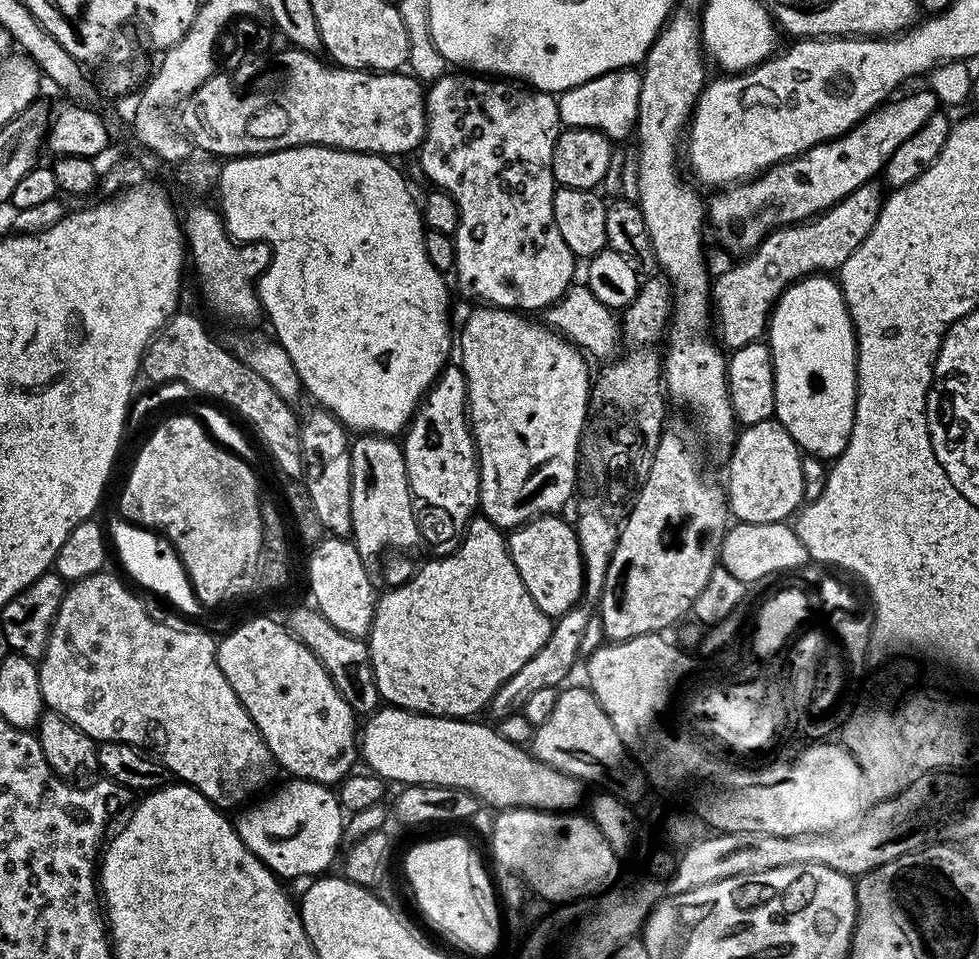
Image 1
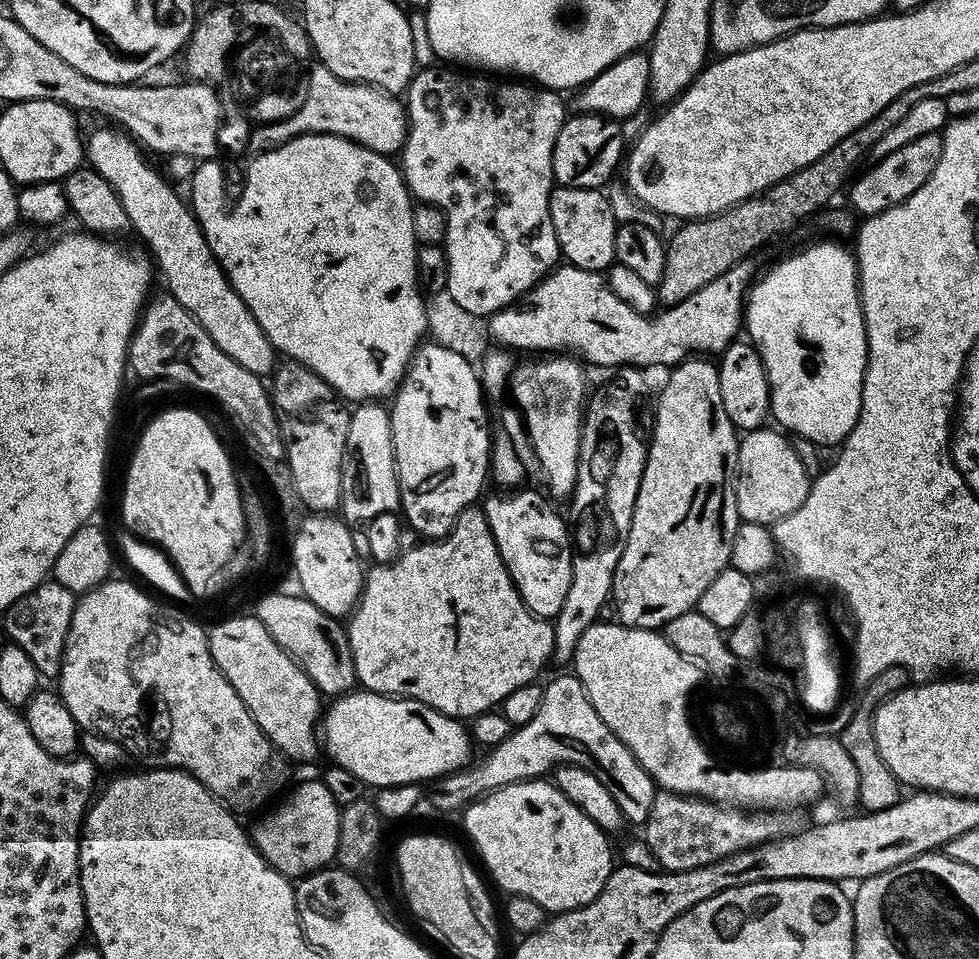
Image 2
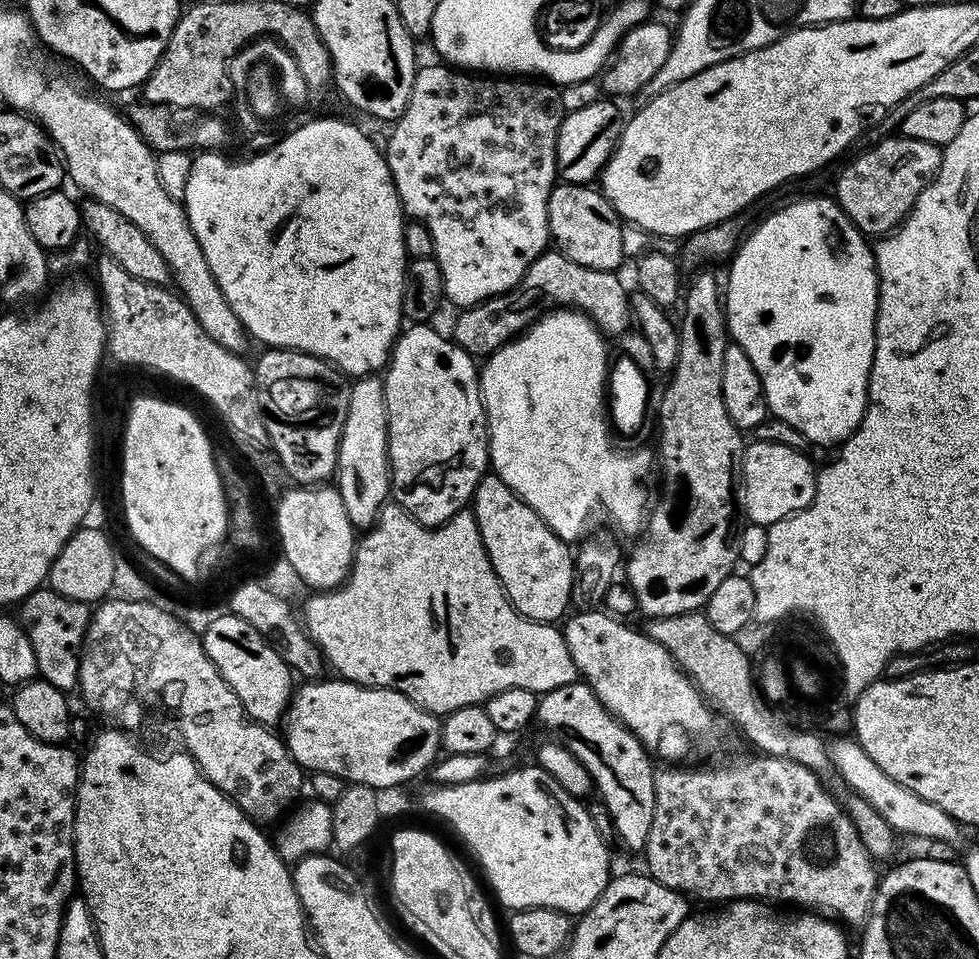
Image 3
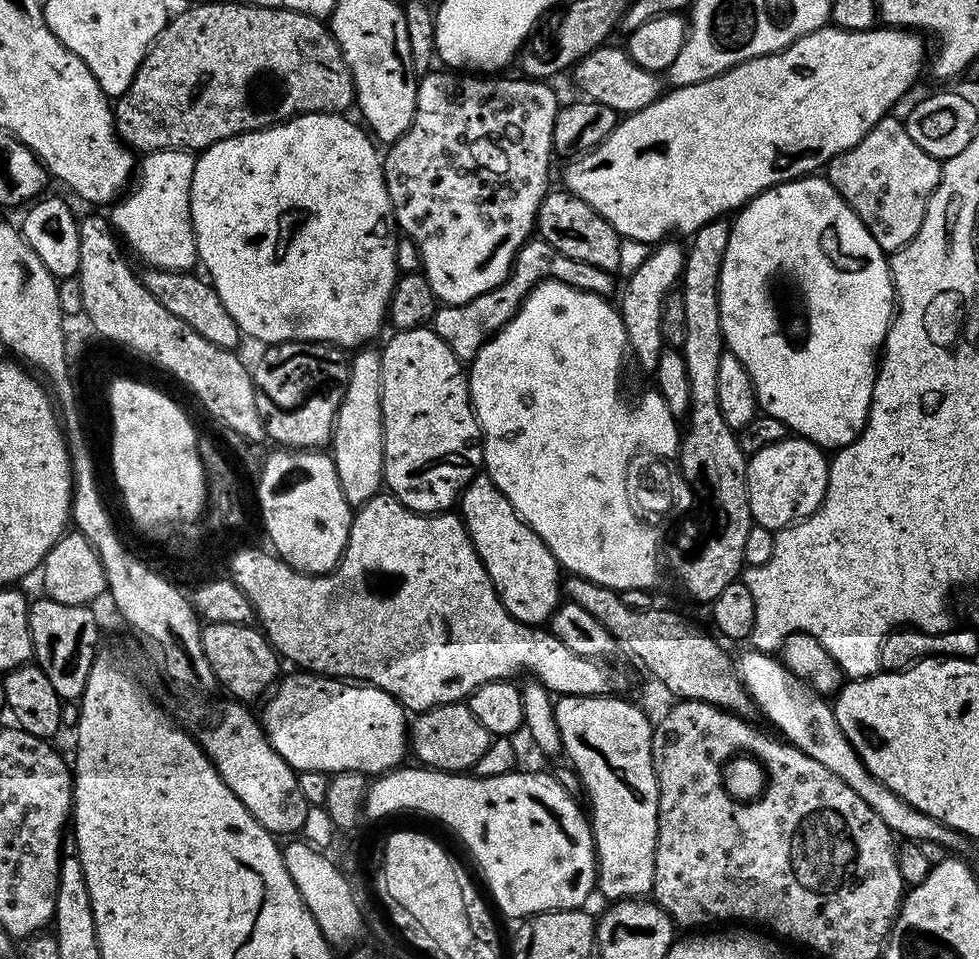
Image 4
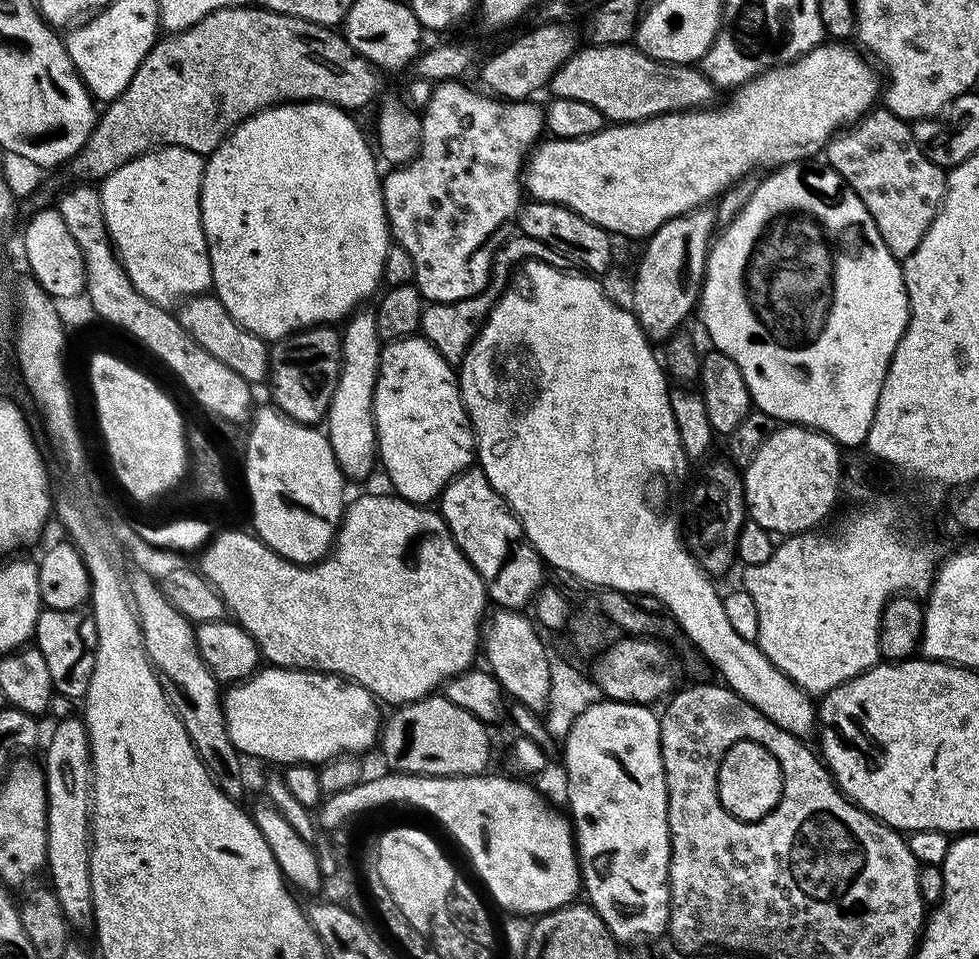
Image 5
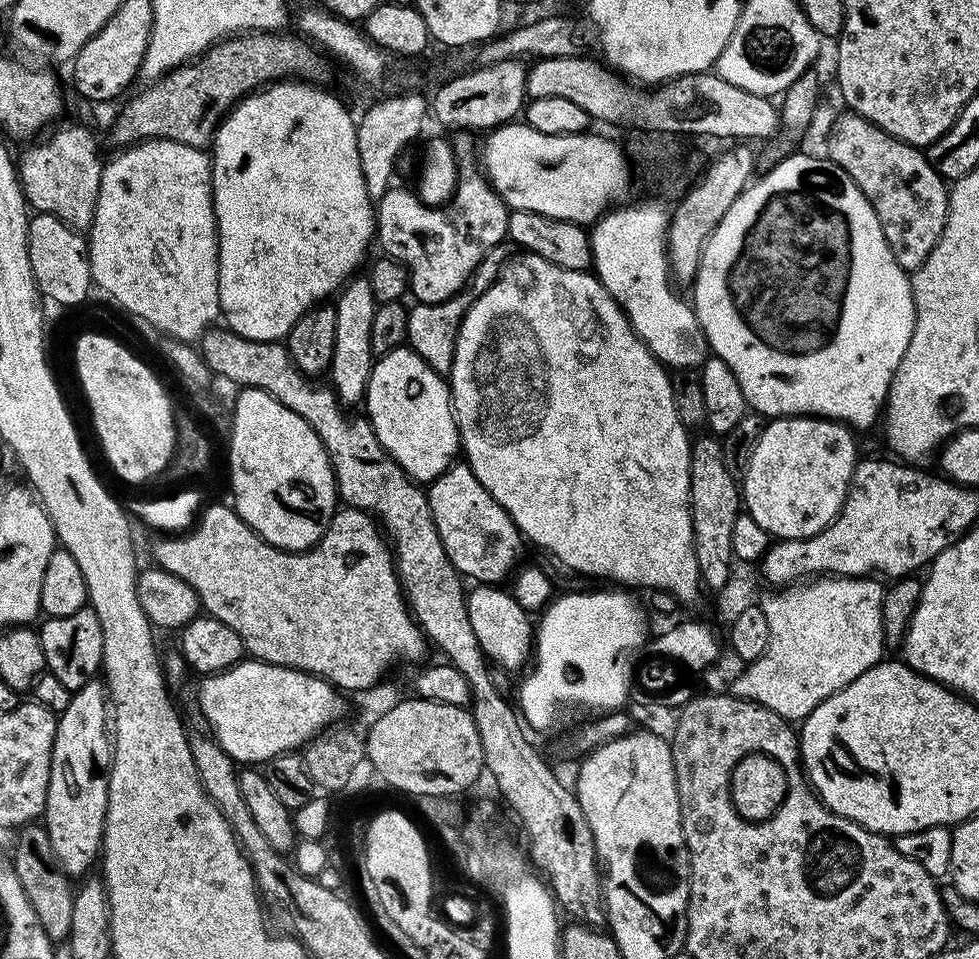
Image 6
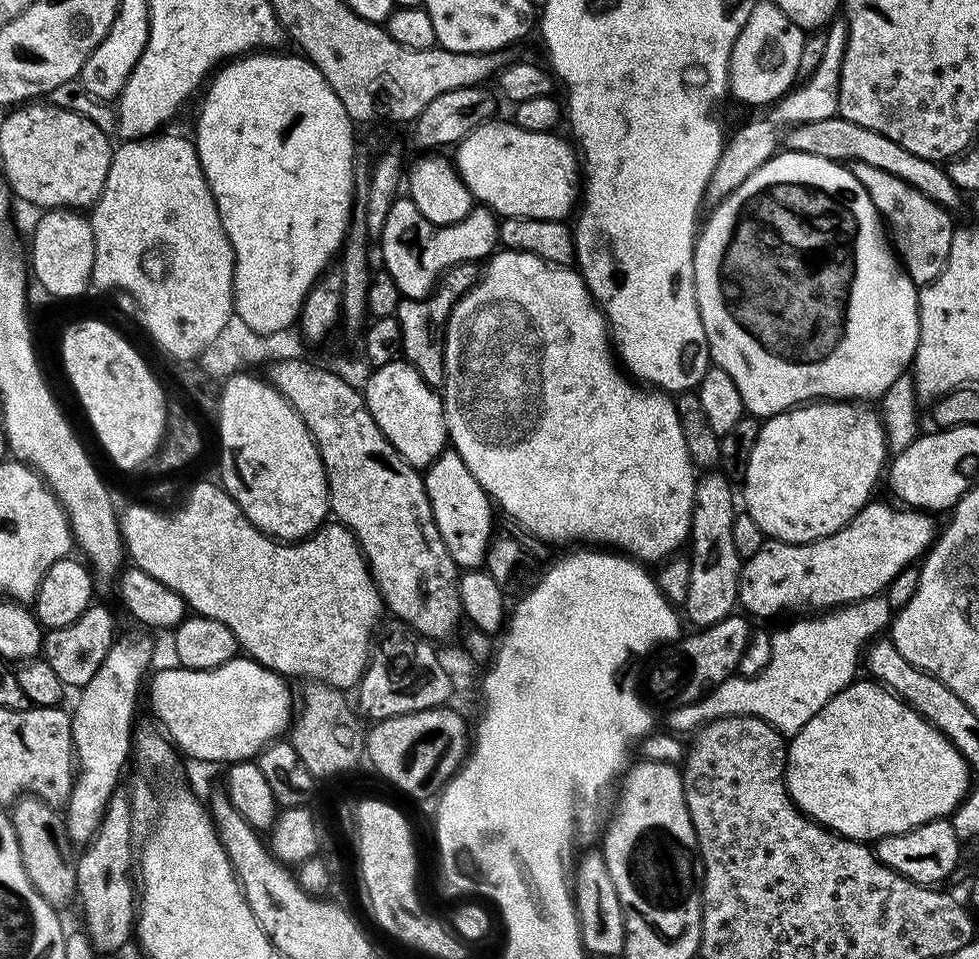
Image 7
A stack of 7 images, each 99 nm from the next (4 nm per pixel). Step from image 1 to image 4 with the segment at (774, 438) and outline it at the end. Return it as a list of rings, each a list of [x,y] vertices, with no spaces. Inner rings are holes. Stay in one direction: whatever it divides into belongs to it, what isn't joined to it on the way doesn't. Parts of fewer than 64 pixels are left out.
[[[803,438],[774,442],[774,446],[758,450],[748,462],[748,501],[753,521],[763,528],[779,530],[814,514],[826,494],[829,463],[825,449]]]

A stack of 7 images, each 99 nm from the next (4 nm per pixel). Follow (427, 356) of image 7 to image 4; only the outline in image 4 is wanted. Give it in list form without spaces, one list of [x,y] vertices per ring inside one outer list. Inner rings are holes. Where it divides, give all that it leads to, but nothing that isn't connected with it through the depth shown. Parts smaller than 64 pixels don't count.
[[[530,238],[520,247],[516,260],[512,264],[512,273],[494,290],[486,290],[486,294],[478,294],[478,298],[470,298],[465,304],[445,304],[437,307],[436,315],[430,321],[432,331],[454,350],[454,354],[462,362],[471,362],[485,342],[502,331],[520,309],[520,304],[532,293],[532,289],[541,280],[557,280],[563,284],[574,286],[578,290],[593,292],[608,298],[612,292],[613,273],[604,272],[598,266],[590,266],[590,262],[578,262],[578,258],[566,258],[562,250],[554,250],[550,242],[539,238]]]

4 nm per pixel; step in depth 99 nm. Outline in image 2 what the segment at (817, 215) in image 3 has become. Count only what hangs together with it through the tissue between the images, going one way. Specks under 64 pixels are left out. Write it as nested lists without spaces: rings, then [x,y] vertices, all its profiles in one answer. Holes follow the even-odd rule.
[[[832,238],[824,239],[828,240],[820,240],[817,244],[812,244],[809,248],[804,248],[801,252],[796,252],[793,256],[788,256],[785,260],[778,261],[764,277],[761,275],[759,279],[753,283],[748,293],[748,299],[744,309],[744,324],[746,325],[746,336],[748,332],[747,339],[758,350],[758,354],[764,363],[764,369],[768,375],[770,402],[772,403],[772,410],[770,413],[771,419],[773,421],[776,419],[777,422],[775,421],[775,423],[779,425],[785,433],[791,434],[793,437],[809,440],[821,446],[827,446],[827,444],[839,446],[843,444],[844,439],[850,434],[850,430],[854,430],[854,426],[858,422],[860,403],[862,402],[864,371],[868,365],[868,343],[866,342],[864,315],[862,314],[862,306],[860,305],[860,278],[856,271],[855,255],[853,255],[849,249],[847,252],[847,250],[840,245],[843,243],[837,242]]]

